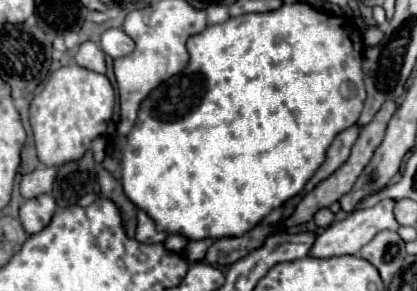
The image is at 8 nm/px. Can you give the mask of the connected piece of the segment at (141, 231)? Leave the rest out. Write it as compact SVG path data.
M137 209L137 231L135 231L135 239L139 243L163 243L167 237L167 233L157 231L155 221L143 213L141 209Z

